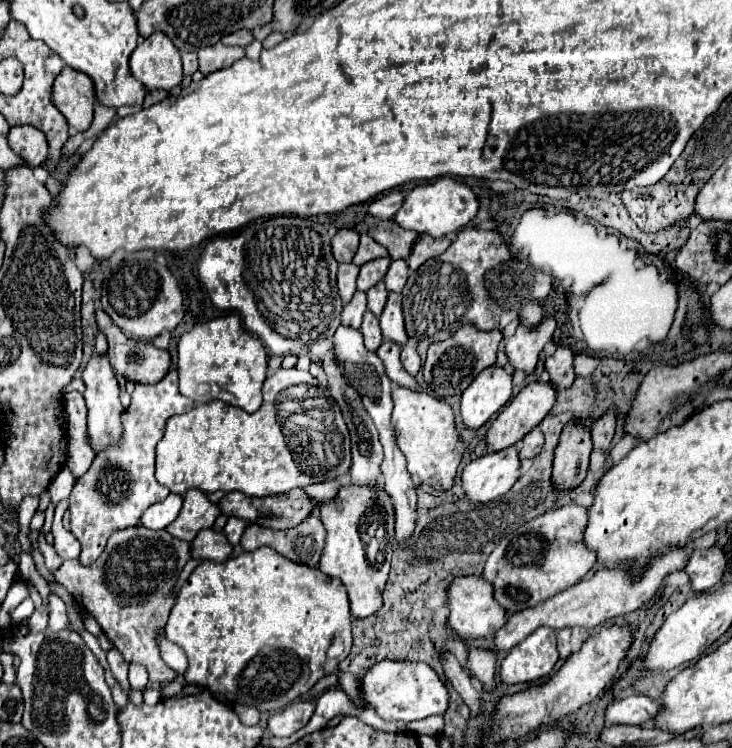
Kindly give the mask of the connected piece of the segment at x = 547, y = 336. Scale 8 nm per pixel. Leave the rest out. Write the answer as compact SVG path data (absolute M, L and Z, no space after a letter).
M544 318L534 328L526 328L520 324L512 336L504 338L508 364L514 370L520 370L524 374L532 374L538 364L538 354L552 340L554 330L556 330L554 318Z

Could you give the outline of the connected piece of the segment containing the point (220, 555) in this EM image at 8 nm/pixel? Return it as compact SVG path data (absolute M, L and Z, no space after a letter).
M202 530L192 542L192 558L198 560L212 560L212 562L224 562L232 554L232 544L226 540L226 536L214 530Z

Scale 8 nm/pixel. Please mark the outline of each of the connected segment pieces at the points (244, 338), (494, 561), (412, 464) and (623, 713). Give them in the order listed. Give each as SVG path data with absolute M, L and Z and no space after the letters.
M228 314L184 332L178 340L178 374L180 392L196 404L222 400L246 412L254 412L262 404L262 382L266 378L266 350L244 330L238 314Z
M568 504L550 510L508 534L488 556L482 572L482 578L494 586L494 600L512 614L570 588L586 576L594 568L596 556L582 544L584 526L586 508Z
M392 386L392 400L394 400L392 424L394 424L396 444L406 456L406 468L414 478L414 482L430 484L436 490L452 488L462 458L462 454L456 450L458 432L454 428L452 408L446 402L436 400L426 392L402 386Z
M634 694L628 698L618 698L608 704L604 720L606 726L612 724L644 724L656 716L660 702L650 700L648 696Z

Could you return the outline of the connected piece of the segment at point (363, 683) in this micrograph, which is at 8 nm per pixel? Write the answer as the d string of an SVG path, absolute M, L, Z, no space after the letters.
M382 660L374 664L360 678L360 696L362 702L372 708L382 720L422 720L432 714L444 714L448 708L448 690L440 682L438 674L422 662L392 662Z

